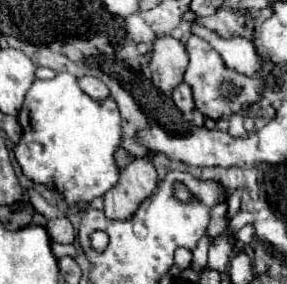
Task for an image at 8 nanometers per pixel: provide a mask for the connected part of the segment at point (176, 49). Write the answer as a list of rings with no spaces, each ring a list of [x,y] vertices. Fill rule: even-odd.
[[[156,35],[150,57],[152,83],[160,91],[170,93],[182,81],[186,65],[188,65],[188,53],[184,43],[170,35]]]

